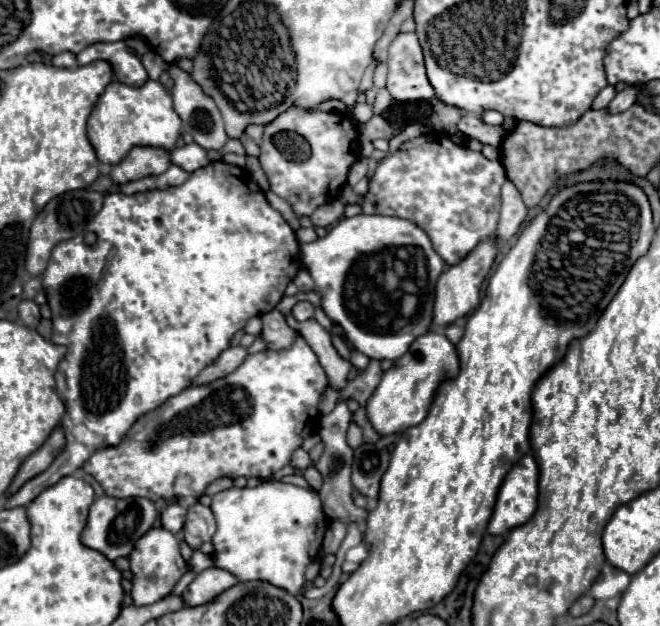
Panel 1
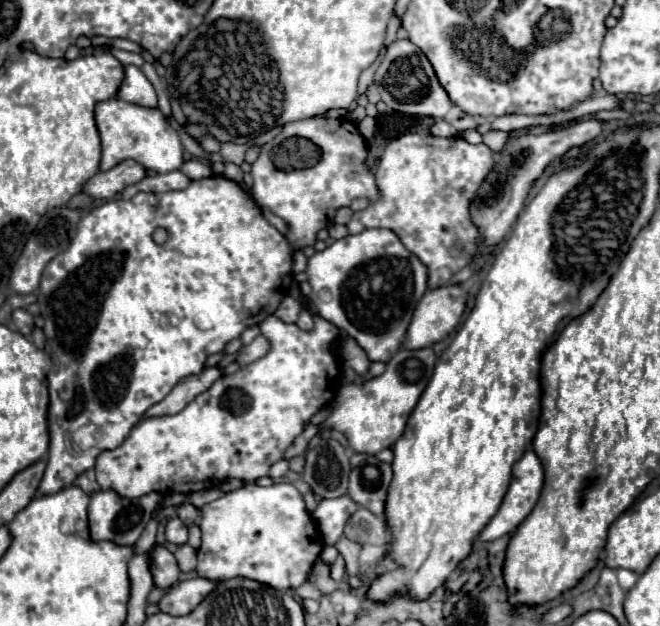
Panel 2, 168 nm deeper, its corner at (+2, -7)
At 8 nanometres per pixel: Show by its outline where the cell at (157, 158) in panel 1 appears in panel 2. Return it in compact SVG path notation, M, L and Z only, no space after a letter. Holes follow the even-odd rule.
M128 159L106 173L104 171L96 173L92 179L84 183L82 189L92 199L112 199L114 193L120 193L130 183L138 183L140 179L144 179L144 175L146 169L140 163Z

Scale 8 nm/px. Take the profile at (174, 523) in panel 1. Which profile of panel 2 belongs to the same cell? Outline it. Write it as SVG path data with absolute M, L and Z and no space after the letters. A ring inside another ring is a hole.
M170 519L166 525L166 539L174 545L184 545L188 541L188 527L178 519Z

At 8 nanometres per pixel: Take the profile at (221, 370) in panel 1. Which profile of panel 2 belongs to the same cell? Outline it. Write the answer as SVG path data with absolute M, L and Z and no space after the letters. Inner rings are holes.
M208 367L198 375L190 375L184 377L160 403L152 405L142 419L146 417L164 417L164 415L174 415L178 411L182 411L196 395L200 395L202 391L206 391L218 377L222 375L220 369L216 367Z

